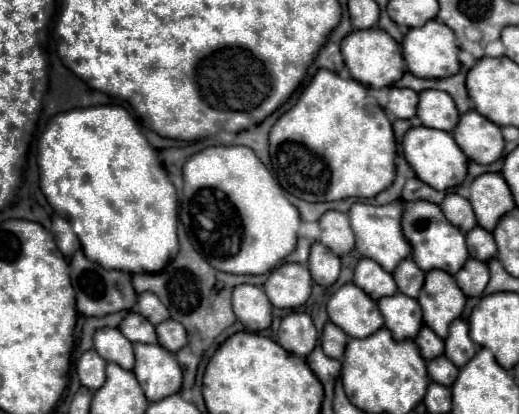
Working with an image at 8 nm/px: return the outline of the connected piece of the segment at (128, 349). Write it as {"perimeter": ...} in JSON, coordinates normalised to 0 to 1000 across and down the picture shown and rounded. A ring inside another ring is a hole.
{"perimeter":[[[193,792],[181,807],[181,845],[208,874],[224,874],[239,894],[254,894],[258,850],[250,821],[227,792]]]}

